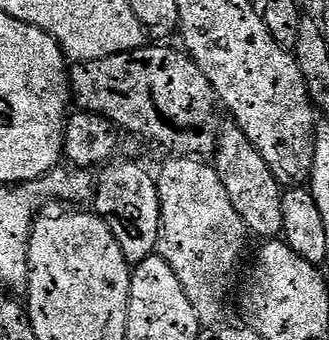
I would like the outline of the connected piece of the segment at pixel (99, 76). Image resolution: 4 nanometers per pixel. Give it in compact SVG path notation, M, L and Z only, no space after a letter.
M143 44L133 50L125 51L121 54L107 54L104 58L97 58L94 62L78 62L74 67L68 70L68 94L79 111L87 114L98 114L101 118L106 118L115 127L123 126L126 130L131 130L134 134L143 134L146 138L151 138L154 142L159 142L162 146L174 150L178 156L198 156L201 150L206 150L210 145L216 142L216 126L214 130L214 106L216 107L216 99L214 97L214 89L208 84L206 77L200 72L200 68L196 63L191 62L185 53L177 54L174 50L169 50L166 46L149 46Z

